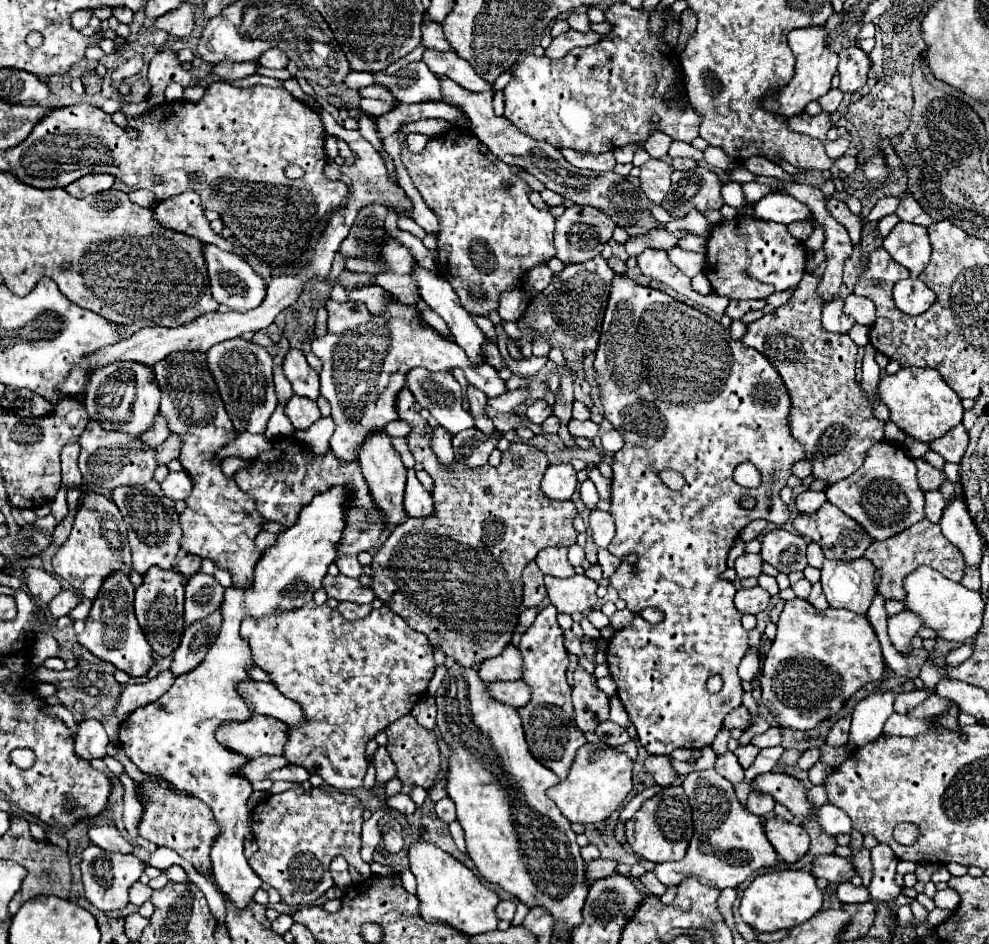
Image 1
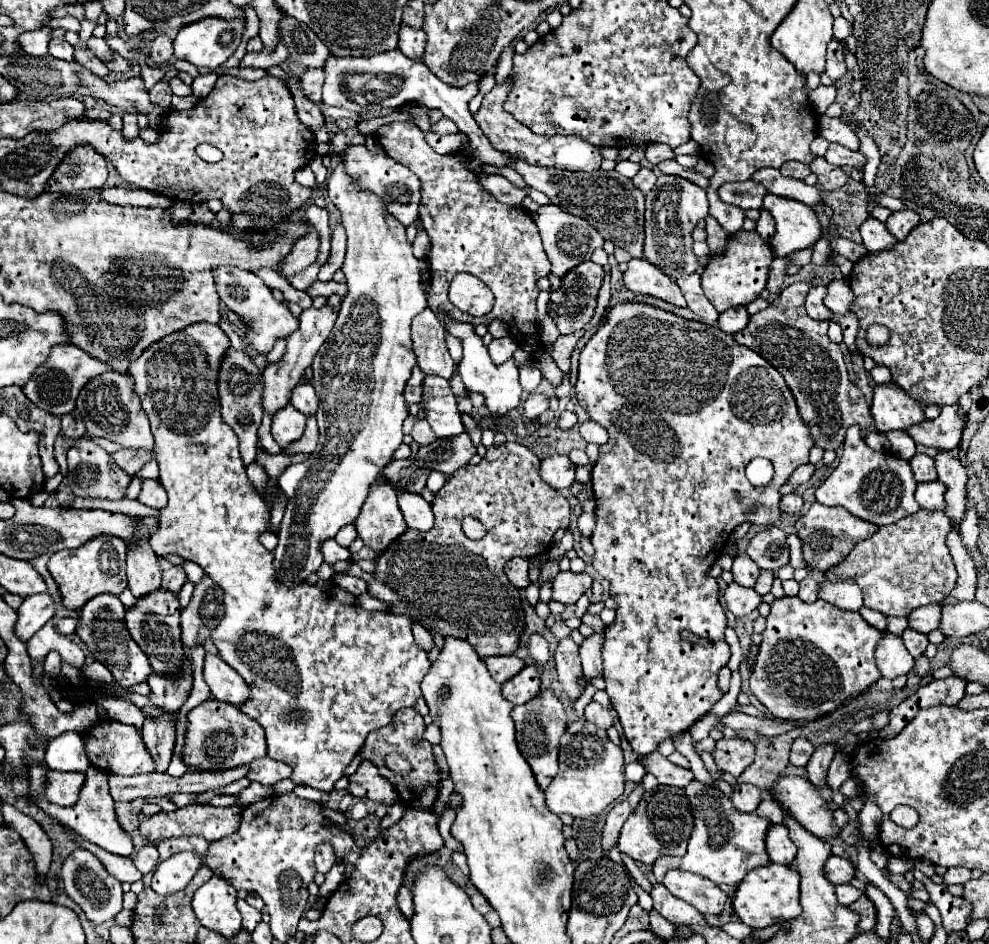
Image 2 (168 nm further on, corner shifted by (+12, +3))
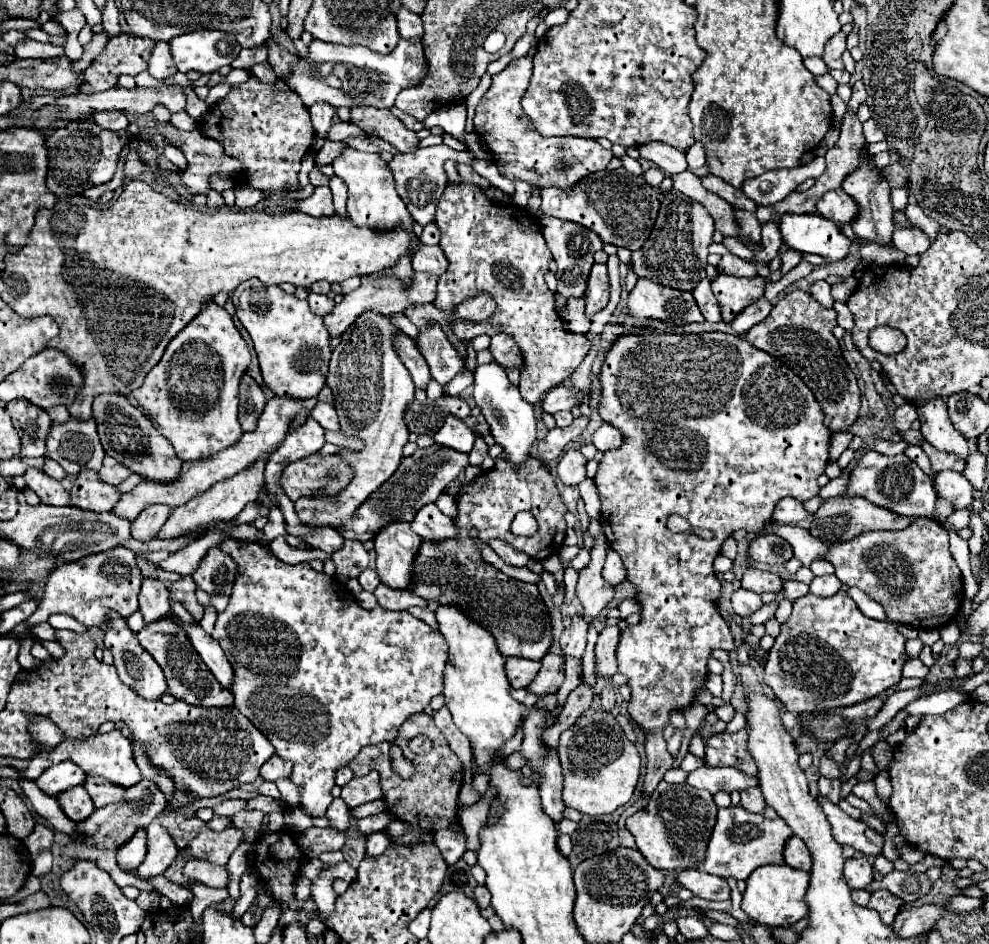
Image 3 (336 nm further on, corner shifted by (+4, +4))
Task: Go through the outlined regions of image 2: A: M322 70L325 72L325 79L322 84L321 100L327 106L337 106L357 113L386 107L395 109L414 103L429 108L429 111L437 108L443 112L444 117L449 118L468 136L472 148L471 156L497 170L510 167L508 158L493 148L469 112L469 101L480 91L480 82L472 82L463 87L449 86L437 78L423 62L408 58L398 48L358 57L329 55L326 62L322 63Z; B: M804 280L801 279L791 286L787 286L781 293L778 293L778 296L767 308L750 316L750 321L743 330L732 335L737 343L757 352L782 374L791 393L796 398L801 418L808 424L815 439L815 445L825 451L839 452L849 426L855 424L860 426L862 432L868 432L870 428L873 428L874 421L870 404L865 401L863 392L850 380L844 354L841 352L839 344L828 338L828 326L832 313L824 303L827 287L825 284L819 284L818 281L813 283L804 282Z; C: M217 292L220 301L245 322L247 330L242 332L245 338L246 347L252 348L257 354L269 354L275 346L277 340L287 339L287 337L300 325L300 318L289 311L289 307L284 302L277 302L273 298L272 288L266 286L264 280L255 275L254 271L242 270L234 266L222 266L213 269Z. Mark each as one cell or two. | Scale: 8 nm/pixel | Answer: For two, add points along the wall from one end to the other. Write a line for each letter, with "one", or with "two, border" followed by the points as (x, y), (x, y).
A: one
B: two, border (813, 283), (805, 294), (803, 301), (805, 311), (811, 317), (829, 321)
C: one

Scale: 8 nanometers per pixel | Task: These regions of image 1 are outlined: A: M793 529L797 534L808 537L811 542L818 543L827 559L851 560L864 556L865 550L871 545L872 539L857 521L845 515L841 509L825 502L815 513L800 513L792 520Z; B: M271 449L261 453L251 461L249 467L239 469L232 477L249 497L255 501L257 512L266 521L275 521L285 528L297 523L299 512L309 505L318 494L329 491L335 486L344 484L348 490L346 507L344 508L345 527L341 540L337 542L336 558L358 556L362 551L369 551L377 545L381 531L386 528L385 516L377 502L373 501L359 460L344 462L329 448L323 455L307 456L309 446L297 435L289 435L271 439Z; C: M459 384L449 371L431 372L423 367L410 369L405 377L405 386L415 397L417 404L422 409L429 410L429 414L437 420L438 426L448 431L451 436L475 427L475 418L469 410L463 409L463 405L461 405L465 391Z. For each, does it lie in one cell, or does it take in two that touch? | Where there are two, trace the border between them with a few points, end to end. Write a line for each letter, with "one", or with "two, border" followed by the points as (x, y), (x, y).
A: one
B: one
C: one

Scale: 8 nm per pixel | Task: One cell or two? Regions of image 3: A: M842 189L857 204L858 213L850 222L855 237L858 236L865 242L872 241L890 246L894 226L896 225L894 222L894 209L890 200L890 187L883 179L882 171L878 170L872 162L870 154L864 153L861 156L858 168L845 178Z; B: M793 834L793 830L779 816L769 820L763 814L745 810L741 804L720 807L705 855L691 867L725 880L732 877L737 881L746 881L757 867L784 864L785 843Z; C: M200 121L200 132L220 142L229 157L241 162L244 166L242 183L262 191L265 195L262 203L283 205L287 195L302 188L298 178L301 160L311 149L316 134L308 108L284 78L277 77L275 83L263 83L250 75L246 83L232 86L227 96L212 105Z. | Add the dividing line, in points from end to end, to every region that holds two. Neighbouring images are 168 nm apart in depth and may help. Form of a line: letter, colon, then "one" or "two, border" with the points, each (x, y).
A: one
B: one
C: one

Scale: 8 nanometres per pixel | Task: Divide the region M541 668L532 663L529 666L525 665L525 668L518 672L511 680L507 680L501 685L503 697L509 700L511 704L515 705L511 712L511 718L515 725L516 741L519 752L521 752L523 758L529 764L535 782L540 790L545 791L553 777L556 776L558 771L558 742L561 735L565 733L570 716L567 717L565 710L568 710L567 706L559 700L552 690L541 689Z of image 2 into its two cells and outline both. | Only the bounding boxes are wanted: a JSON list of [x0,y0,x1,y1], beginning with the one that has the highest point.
[[501,663,541,705],[511,689,570,791]]

